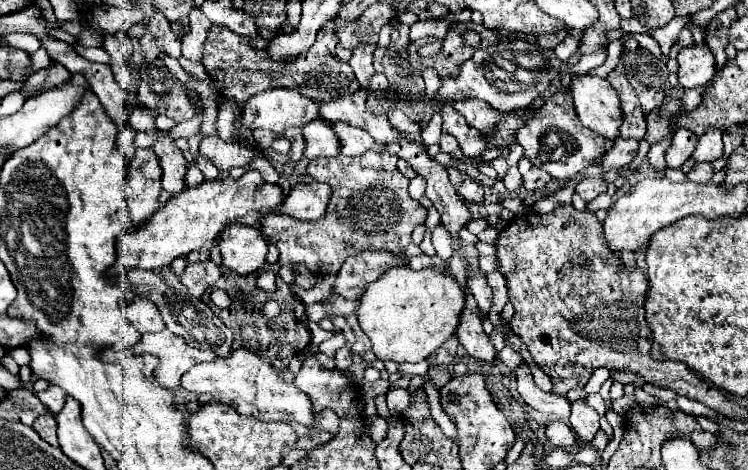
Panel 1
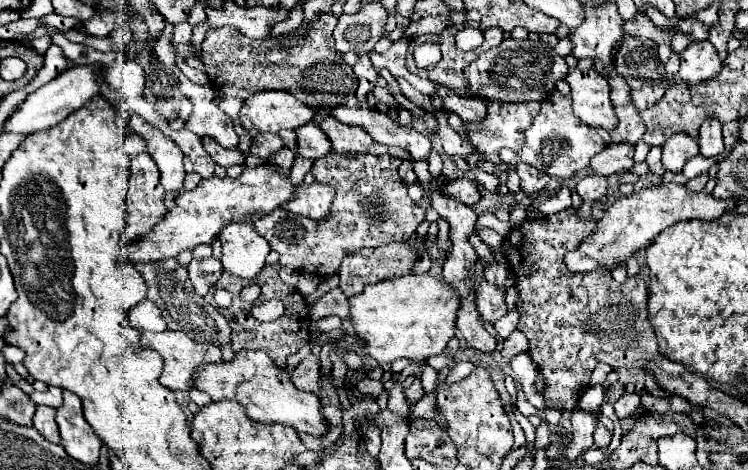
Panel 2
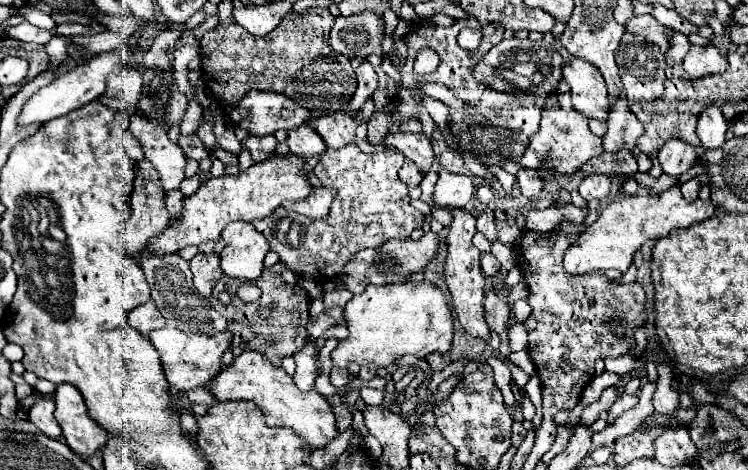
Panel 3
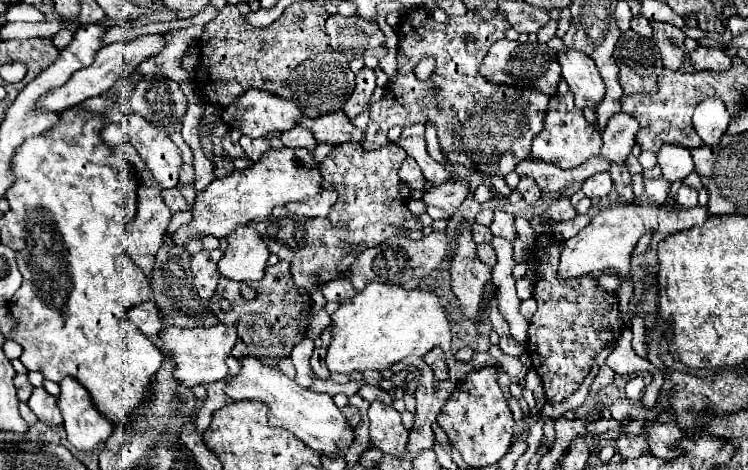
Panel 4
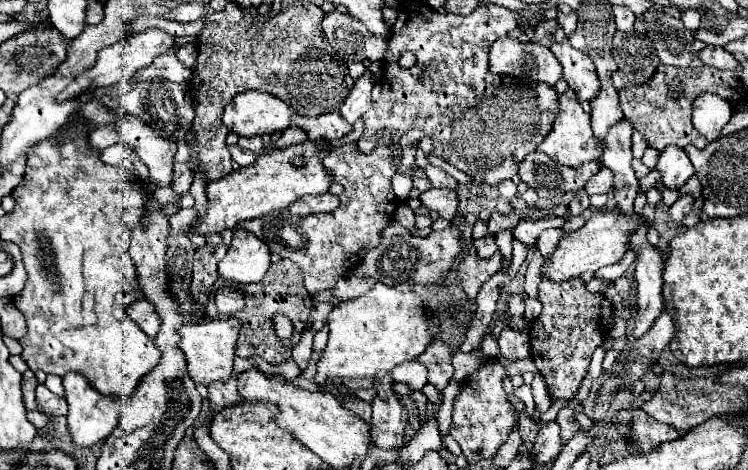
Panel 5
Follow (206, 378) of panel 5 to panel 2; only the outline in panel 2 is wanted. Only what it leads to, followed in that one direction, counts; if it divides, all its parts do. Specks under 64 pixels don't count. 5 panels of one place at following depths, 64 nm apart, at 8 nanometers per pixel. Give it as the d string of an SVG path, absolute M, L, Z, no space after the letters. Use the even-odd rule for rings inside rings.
M164 330L164 332L158 332L158 334L142 332L140 346L142 348L152 348L162 356L164 370L160 374L160 384L164 384L170 390L190 390L192 388L192 372L200 364L216 364L216 362L222 360L220 358L220 348L216 348L212 344L192 342L184 332L172 332L172 330Z

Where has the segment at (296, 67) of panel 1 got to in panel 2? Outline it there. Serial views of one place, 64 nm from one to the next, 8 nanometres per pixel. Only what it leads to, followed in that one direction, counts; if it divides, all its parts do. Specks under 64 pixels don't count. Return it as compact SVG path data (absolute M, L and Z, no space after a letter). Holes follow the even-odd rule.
M332 14L320 16L320 20L312 24L312 32L308 32L308 42L304 42L300 48L284 48L284 38L250 40L232 26L210 28L200 52L200 60L204 62L210 86L218 94L234 94L242 100L262 90L286 90L300 96L306 104L312 104L318 114L328 114L326 106L354 98L358 88L358 80L352 68L334 48L332 30L336 22L336 16Z

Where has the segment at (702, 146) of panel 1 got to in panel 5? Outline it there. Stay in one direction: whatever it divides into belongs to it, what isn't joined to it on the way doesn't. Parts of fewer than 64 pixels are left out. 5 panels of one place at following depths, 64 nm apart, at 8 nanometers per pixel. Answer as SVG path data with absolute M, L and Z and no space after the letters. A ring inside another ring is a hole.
M704 93L704 96L698 96L694 102L692 124L708 142L712 142L720 136L730 116L732 116L732 106L728 104L728 100L716 94Z

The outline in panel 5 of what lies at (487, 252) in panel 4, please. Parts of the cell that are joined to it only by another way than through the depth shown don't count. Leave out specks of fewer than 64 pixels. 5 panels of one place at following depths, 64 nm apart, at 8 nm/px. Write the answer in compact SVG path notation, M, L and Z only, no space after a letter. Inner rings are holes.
M492 234L486 236L486 238L476 240L476 242L474 242L474 248L476 248L476 254L478 254L480 258L486 258L486 260L490 260L490 258L496 254L496 250L498 250Z

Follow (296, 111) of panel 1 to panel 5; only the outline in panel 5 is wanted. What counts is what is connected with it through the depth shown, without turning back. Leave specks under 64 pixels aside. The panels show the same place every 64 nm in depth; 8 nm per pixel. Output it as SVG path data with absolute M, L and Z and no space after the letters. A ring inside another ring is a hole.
M248 90L224 108L222 122L238 136L252 138L286 130L294 114L296 110L280 98L268 92Z

